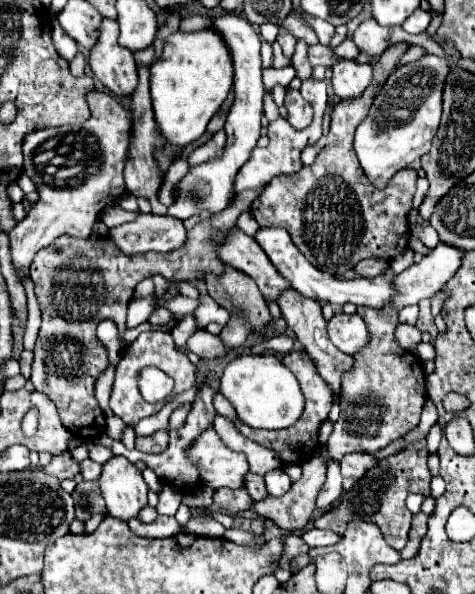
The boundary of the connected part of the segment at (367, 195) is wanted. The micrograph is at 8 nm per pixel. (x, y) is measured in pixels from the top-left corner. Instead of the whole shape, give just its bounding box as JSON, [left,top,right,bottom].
[250,43,418,275]

